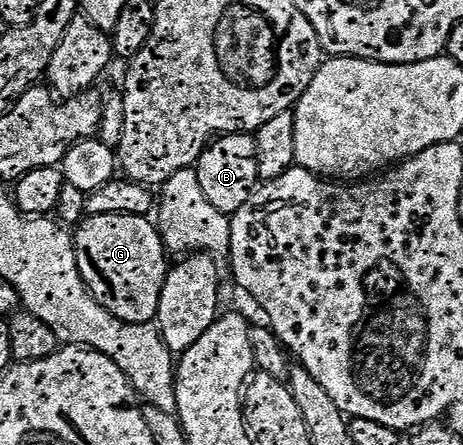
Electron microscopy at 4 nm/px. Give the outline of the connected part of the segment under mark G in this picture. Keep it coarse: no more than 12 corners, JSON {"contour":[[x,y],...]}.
{"contour":[[88,215],[74,254],[123,323],[152,323],[170,270],[143,215]]}

